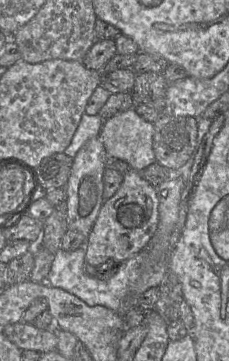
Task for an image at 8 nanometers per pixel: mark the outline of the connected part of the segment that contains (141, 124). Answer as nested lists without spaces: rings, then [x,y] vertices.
[[[130,108],[104,120],[99,138],[107,158],[125,161],[131,169],[141,172],[156,162],[153,135],[154,124]]]

